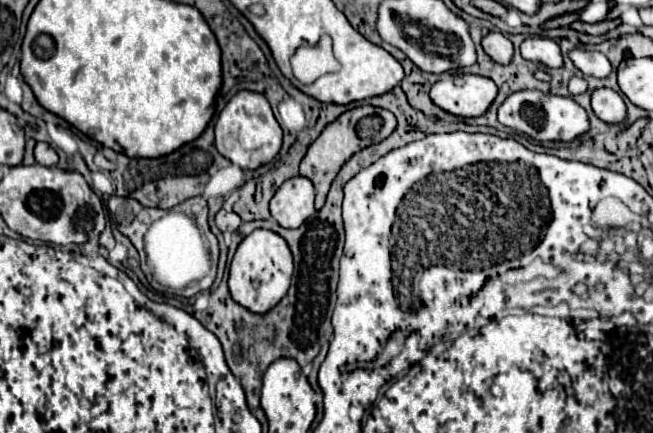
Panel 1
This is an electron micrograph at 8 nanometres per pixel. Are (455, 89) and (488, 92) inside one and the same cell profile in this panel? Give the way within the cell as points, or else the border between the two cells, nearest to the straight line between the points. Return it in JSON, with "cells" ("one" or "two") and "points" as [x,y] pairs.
{"cells":"one","points":[[471,93]]}

